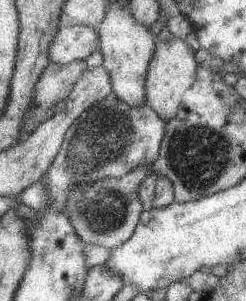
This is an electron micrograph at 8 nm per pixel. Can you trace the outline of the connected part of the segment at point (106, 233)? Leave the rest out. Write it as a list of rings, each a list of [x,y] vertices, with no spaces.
[[[142,164],[132,168],[125,176],[118,179],[104,178],[93,183],[77,183],[72,186],[67,191],[63,210],[67,213],[68,223],[76,236],[80,238],[80,241],[86,244],[99,245],[109,250],[120,247],[124,242],[127,242],[135,230],[136,224],[138,224],[139,215],[143,212],[143,207],[138,197],[140,182],[150,174],[152,173],[149,164]]]

